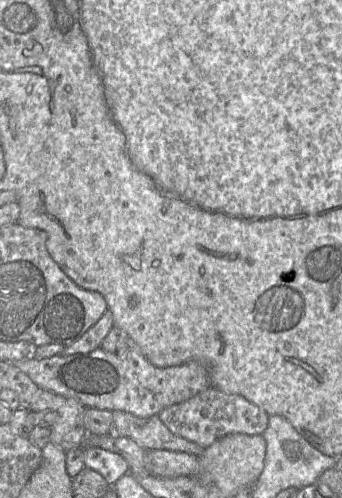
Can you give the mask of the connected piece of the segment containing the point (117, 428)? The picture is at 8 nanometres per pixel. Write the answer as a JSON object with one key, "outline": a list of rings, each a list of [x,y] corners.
{"outline":[[[119,410],[112,413],[115,435],[130,438],[145,450],[185,452],[199,457],[206,449],[173,434],[161,422],[159,415],[139,418]]]}

